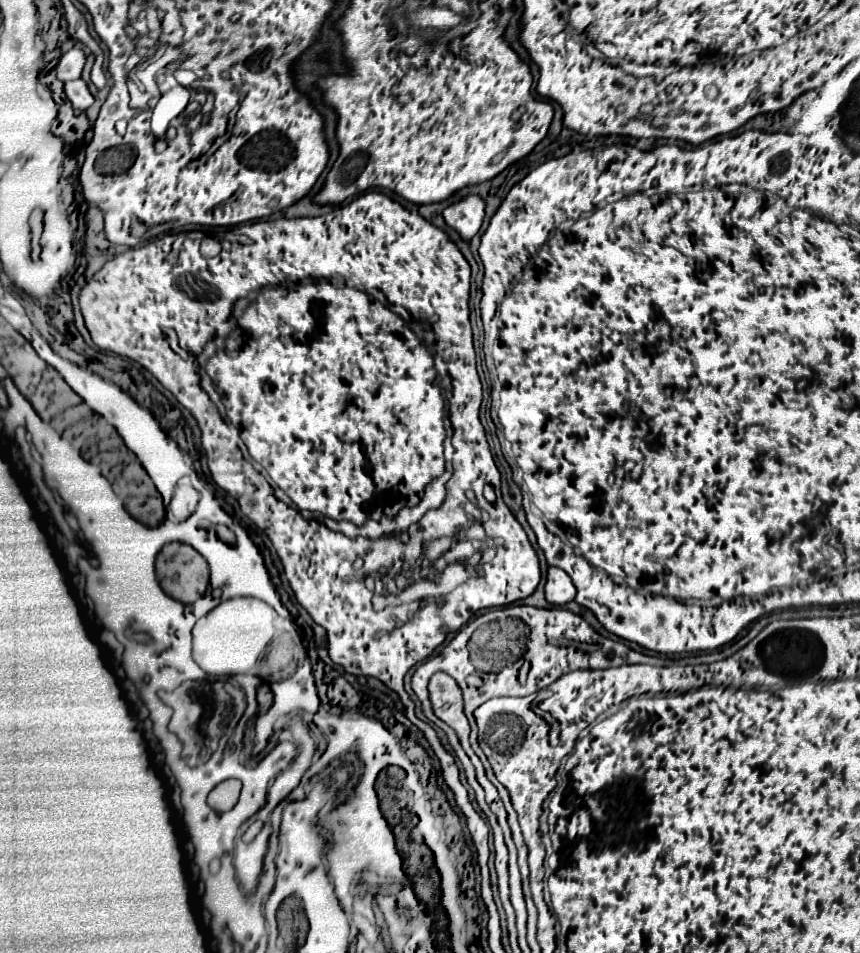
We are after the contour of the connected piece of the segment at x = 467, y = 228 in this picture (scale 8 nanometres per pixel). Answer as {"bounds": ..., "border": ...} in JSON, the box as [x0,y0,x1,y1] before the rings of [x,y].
{"bounds":[444,197,484,241],"border":[[[466,197],[458,203],[452,203],[444,209],[444,221],[454,229],[464,241],[470,241],[484,219],[484,201],[480,197]]]}

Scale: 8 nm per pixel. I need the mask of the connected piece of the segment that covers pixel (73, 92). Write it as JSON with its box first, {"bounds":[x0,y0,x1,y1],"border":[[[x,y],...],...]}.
{"bounds":[64,79,94,111],"border":[[[76,79],[76,81],[68,81],[64,85],[64,91],[68,95],[68,99],[72,101],[72,107],[74,109],[80,109],[80,111],[86,111],[92,103],[94,103],[94,97],[86,85],[86,81],[82,79]]]}

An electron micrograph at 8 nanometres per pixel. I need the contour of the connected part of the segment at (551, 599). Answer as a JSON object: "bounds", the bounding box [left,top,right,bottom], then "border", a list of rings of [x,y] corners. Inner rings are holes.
{"bounds":[544,567,576,605],"border":[[[558,567],[548,569],[544,591],[546,591],[548,603],[552,603],[552,605],[570,603],[570,601],[574,601],[574,595],[576,595],[576,587],[572,585],[568,573]]]}

